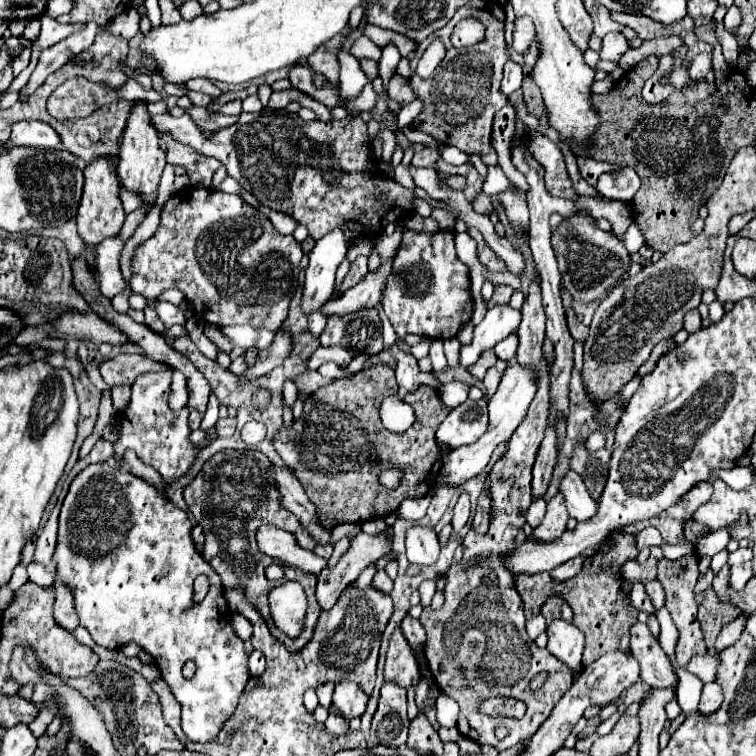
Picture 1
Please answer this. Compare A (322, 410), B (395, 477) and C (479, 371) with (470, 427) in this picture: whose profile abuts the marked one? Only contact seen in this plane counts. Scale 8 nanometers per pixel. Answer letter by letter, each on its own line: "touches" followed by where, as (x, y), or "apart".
A: touches (438, 426)
B: apart
C: apart

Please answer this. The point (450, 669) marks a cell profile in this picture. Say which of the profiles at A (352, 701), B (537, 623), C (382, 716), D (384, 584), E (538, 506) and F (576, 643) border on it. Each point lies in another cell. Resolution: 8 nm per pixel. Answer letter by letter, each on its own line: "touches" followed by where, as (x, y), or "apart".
A: apart
B: touches (527, 632)
C: apart
D: apart
E: touches (526, 511)
F: touches (561, 662)

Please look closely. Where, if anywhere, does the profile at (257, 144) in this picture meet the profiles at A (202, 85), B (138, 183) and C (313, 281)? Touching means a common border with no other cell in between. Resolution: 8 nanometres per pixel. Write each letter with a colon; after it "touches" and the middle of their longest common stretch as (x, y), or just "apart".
A: apart
B: touches (154, 128)
C: touches (332, 230)

